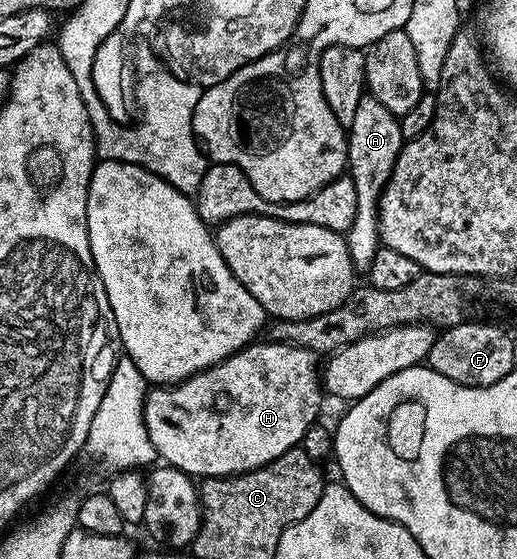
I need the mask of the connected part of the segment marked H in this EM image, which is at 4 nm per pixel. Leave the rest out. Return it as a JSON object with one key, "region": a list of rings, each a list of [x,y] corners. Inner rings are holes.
{"region":[[[257,340],[244,350],[238,350],[230,358],[224,358],[209,370],[200,370],[198,374],[192,374],[176,384],[161,384],[150,389],[145,396],[145,427],[147,436],[151,436],[151,444],[155,444],[158,459],[164,460],[168,465],[201,480],[230,478],[232,474],[245,474],[248,470],[258,470],[260,466],[266,466],[268,462],[274,462],[279,456],[283,456],[283,452],[300,447],[307,430],[321,418],[321,394],[323,395],[323,374],[319,369],[318,355],[307,348],[288,346],[285,342]]]}

